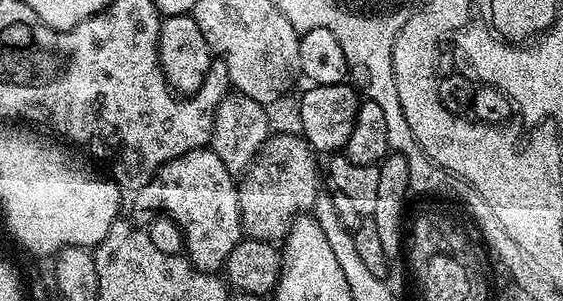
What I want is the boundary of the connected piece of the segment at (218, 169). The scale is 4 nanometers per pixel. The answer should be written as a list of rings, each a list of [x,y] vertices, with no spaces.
[[[211,147],[196,148],[171,162],[167,162],[147,181],[142,188],[136,189],[133,204],[141,212],[166,212],[175,223],[181,224],[185,235],[184,255],[190,264],[201,272],[220,273],[227,262],[227,254],[243,239],[241,219],[239,218],[239,198],[234,173],[219,160]]]

